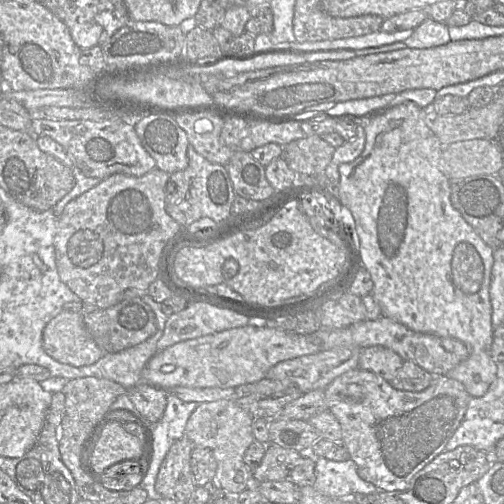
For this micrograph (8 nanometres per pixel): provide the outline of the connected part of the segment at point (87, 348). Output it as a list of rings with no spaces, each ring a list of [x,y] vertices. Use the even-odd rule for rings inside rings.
[[[65,308],[45,326],[43,346],[55,360],[75,367],[91,365],[107,353],[89,334],[82,313]]]

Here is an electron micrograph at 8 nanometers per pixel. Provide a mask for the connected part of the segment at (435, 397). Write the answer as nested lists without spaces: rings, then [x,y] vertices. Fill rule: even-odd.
[[[360,368],[350,370],[338,377],[336,377],[325,389],[325,399],[327,403],[327,409],[336,417],[339,421],[342,430],[342,443],[349,452],[350,458],[355,462],[357,466],[357,472],[359,476],[367,482],[375,485],[379,490],[396,491],[405,489],[410,480],[423,469],[428,463],[430,463],[440,453],[446,451],[446,445],[456,429],[460,426],[467,411],[468,403],[471,399],[467,393],[465,387],[457,380],[454,380],[446,375],[434,376],[433,381],[429,387],[420,392],[410,392],[397,390],[391,386],[391,384],[384,380],[382,377],[376,375],[373,372],[362,370]],[[351,384],[359,385],[362,388],[362,396],[354,397],[348,393],[348,387]]]

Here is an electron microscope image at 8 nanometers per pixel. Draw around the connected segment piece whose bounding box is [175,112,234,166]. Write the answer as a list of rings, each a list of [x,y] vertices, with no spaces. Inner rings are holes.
[[[210,112],[180,114],[175,116],[178,125],[185,131],[189,144],[208,161],[227,165],[234,149],[221,139],[224,120]]]

